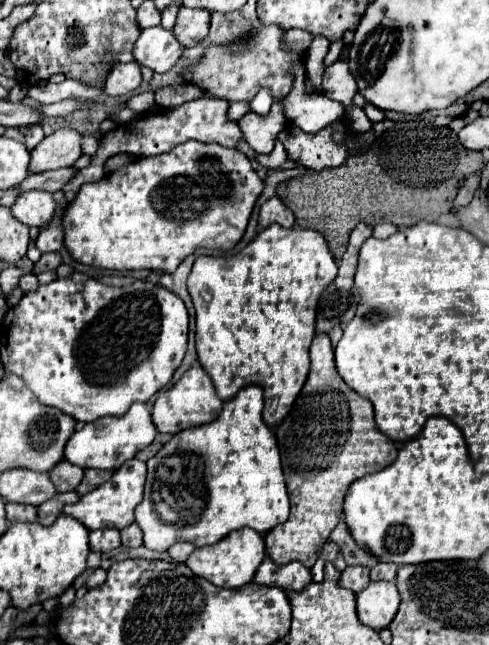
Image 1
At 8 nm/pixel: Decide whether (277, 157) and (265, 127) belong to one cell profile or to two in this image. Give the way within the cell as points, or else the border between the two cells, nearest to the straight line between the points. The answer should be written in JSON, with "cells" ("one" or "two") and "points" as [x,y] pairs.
{"cells":"two","points":[[257,154],[270,154],[270,152],[272,152],[272,150],[274,149],[275,139],[278,137]]}

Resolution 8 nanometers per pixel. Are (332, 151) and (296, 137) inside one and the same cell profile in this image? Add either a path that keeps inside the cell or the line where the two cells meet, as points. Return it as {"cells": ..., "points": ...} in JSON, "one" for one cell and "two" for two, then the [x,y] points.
{"cells":"one","points":[[314,149]]}

